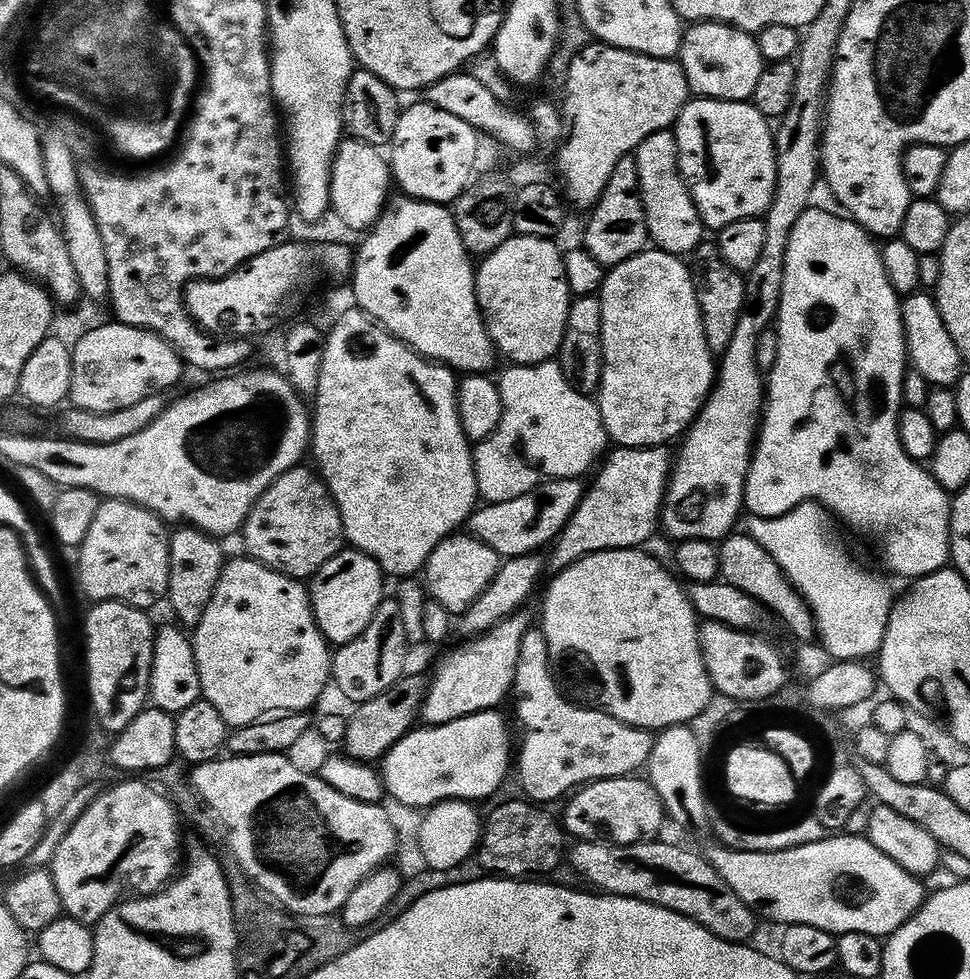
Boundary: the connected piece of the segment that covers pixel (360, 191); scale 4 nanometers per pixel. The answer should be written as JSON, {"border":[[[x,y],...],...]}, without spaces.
{"border":[[[351,138],[341,139],[340,145],[336,147],[336,157],[332,160],[332,174],[329,178],[329,198],[331,200],[331,211],[342,218],[352,229],[367,230],[375,224],[376,219],[384,211],[389,199],[388,184],[393,183],[389,161],[386,159],[379,147],[375,144],[367,144],[361,140]]]}

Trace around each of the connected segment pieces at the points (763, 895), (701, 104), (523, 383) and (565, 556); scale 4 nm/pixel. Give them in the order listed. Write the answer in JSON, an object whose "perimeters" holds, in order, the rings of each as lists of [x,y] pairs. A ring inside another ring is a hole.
{"perimeters":[[[[828,834],[824,839],[818,842],[810,842],[802,846],[794,846],[786,850],[778,850],[777,852],[737,852],[733,848],[723,846],[715,846],[709,852],[706,852],[708,863],[714,866],[714,870],[718,870],[718,874],[726,882],[726,886],[730,886],[730,890],[734,890],[734,894],[738,894],[738,898],[742,898],[742,902],[746,902],[753,912],[764,916],[768,920],[780,919],[781,925],[785,924],[809,924],[810,926],[818,926],[822,930],[833,934],[841,932],[861,932],[862,934],[874,934],[881,938],[887,938],[898,926],[902,926],[902,922],[906,922],[924,903],[926,889],[923,888],[921,877],[912,876],[906,870],[902,870],[902,866],[898,866],[898,862],[894,862],[894,858],[886,858],[886,854],[882,854],[882,850],[878,850],[878,846],[874,846],[864,834]]],[[[692,98],[676,115],[674,131],[680,173],[705,229],[719,230],[730,222],[759,217],[767,212],[776,189],[776,146],[769,117],[762,115],[747,100]]],[[[555,359],[544,360],[540,364],[512,364],[498,376],[498,383],[502,394],[502,418],[498,418],[495,430],[475,445],[472,454],[476,491],[487,503],[497,504],[518,498],[518,494],[537,488],[545,478],[583,477],[583,472],[601,459],[606,433],[600,417],[600,405],[591,395],[572,386]]],[[[664,446],[651,448],[611,449],[599,465],[600,473],[581,496],[572,517],[560,531],[550,551],[546,564],[549,569],[559,570],[581,560],[591,552],[611,548],[640,548],[652,536],[660,524],[660,509],[664,506],[664,491],[668,488],[670,452]]]]}

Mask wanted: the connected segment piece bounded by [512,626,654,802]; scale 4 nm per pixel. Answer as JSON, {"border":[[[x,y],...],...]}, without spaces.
{"border":[[[529,627],[528,633],[520,639],[518,666],[512,682],[514,696],[516,692],[516,712],[524,727],[524,741],[520,744],[520,788],[529,801],[556,800],[560,795],[563,797],[571,793],[577,786],[611,776],[627,776],[647,765],[648,755],[652,752],[653,733],[646,728],[623,724],[618,718],[597,708],[586,708],[569,700],[556,682],[548,659],[548,643],[539,627]]]}

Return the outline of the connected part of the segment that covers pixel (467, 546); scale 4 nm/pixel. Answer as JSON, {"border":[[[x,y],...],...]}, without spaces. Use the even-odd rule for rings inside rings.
{"border":[[[471,534],[460,535],[445,536],[442,542],[438,542],[422,569],[427,595],[453,614],[464,612],[472,605],[474,598],[478,598],[478,594],[482,594],[482,590],[490,586],[502,563],[502,557],[490,550],[486,542]]]}

